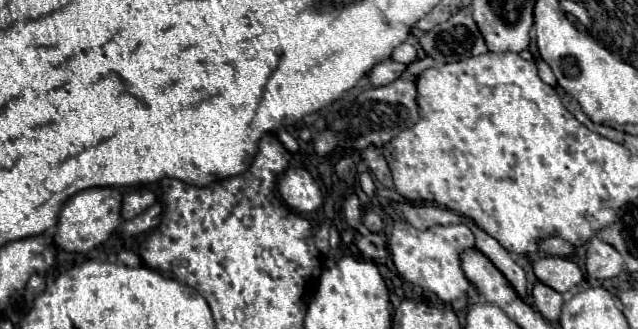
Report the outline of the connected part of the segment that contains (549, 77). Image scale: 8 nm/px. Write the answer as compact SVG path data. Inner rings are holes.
M539 59L539 61L537 61L537 71L539 71L539 77L541 77L541 81L543 81L543 83L547 83L547 85L551 85L551 87L555 87L555 85L557 85L555 75L553 75L553 71L551 71L551 67L549 67L543 59Z

